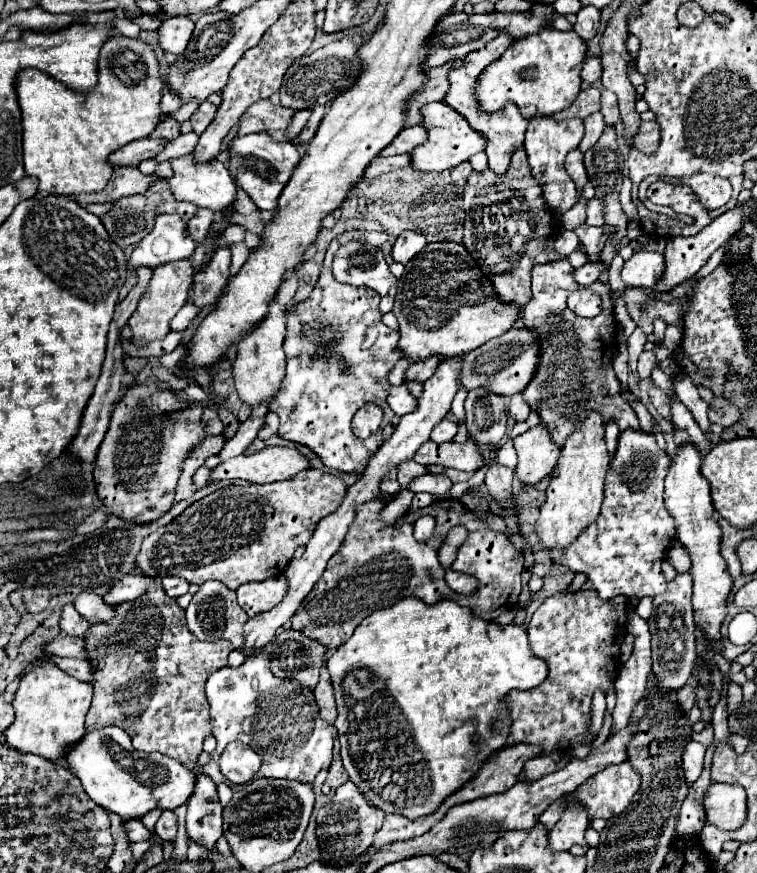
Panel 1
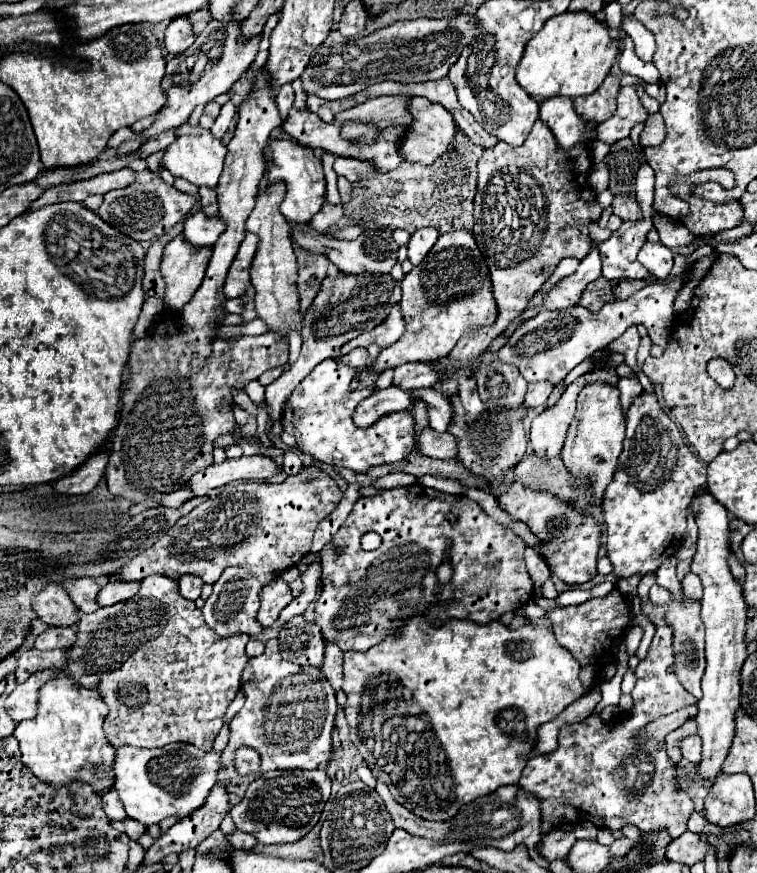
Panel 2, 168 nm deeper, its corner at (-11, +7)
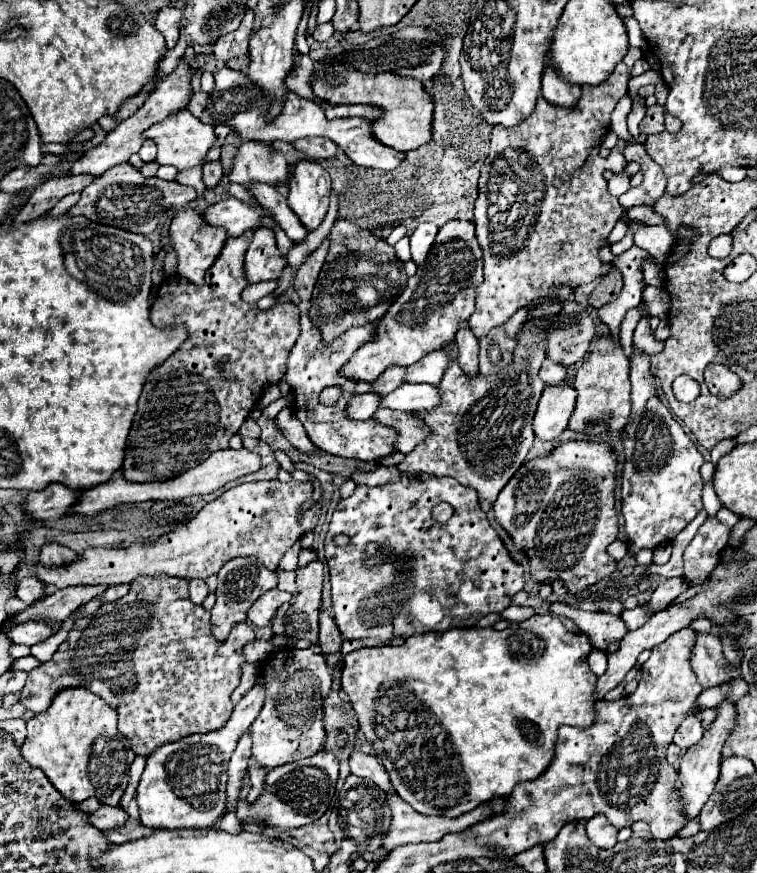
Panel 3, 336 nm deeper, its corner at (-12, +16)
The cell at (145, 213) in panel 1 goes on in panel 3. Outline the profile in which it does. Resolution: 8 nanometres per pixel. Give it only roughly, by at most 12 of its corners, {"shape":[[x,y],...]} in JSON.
{"shape":[[129,162],[81,192],[69,216],[135,234],[157,212],[197,198],[191,186],[143,178]]}

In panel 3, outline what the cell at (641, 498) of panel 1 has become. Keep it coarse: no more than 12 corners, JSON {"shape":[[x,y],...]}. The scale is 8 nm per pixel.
{"shape":[[633,350],[621,478],[629,554],[703,508],[703,456]]}

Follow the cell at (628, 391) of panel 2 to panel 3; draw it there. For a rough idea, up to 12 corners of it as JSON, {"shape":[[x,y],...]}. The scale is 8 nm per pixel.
{"shape":[[649,314],[641,316],[633,346],[659,354],[663,342],[653,336]]}

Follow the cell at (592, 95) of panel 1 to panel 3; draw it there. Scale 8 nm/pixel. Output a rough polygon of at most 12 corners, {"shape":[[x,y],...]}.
{"shape":[[625,62],[577,108],[495,126],[475,232],[477,338],[599,258],[625,214],[599,144]]}

